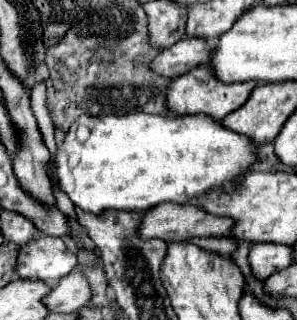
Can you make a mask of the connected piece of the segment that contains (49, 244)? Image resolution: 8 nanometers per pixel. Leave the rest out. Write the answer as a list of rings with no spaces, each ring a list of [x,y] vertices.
[[[41,236],[19,250],[19,268],[21,278],[45,280],[49,284],[61,280],[77,266],[77,256],[67,248],[63,238]]]

